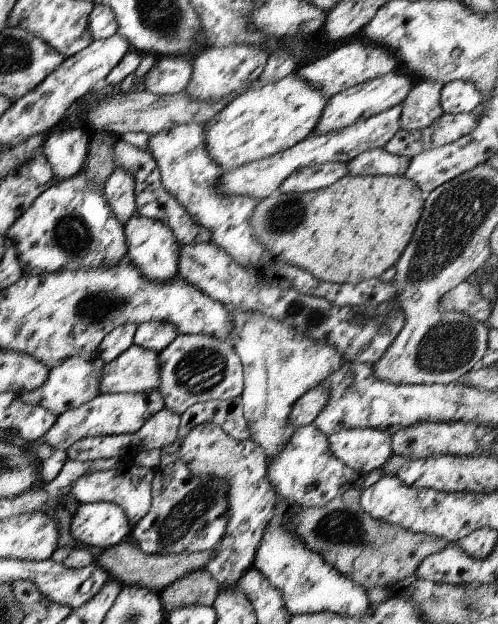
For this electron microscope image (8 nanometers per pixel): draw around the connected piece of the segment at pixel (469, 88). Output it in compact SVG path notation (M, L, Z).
M454 80L441 89L441 106L449 114L470 113L482 100L480 90L472 82Z

